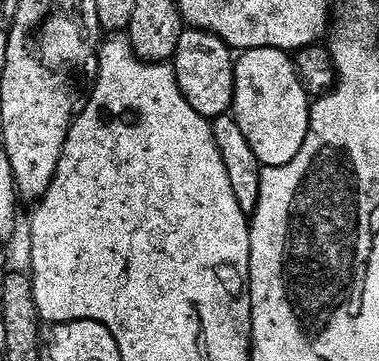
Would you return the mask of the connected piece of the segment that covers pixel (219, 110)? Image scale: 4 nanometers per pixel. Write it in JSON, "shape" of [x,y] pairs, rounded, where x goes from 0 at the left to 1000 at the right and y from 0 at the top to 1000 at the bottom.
{"shape":[[[483,78],[454,161],[478,260],[528,321],[562,330],[599,310],[617,274],[617,152],[596,116],[544,80]]]}

